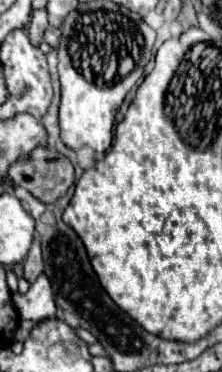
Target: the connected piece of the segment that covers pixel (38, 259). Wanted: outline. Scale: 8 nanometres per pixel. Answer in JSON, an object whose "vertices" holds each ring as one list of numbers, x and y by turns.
{"vertices":[[34,239,32,247,30,247,30,253,24,261,24,277,32,283,40,273,44,271,44,259,42,259,42,247,40,247,40,241]]}

